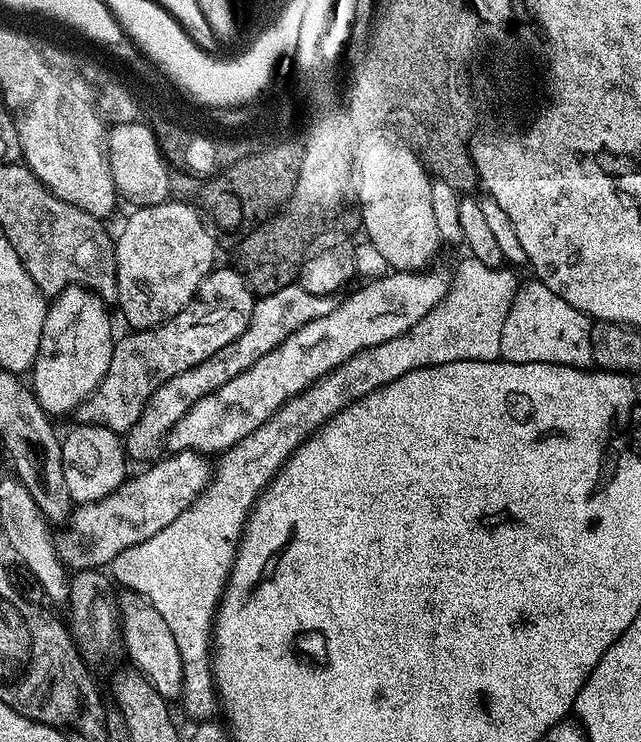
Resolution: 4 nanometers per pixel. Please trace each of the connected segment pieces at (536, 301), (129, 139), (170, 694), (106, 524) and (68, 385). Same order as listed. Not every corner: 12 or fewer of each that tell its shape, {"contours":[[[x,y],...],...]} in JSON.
{"contours":[[[517,289],[501,359],[589,369],[591,317]],[[147,123],[111,125],[116,191],[140,206],[172,192],[170,165]],[[144,597],[119,601],[122,648],[165,700],[184,694],[182,654]],[[172,452],[74,512],[85,565],[170,526],[214,479]],[[73,286],[42,322],[30,387],[75,413],[112,357],[99,295]]]}

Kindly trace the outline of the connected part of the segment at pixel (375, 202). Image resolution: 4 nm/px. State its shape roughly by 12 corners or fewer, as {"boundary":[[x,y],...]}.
{"boundary":[[395,138],[359,153],[367,243],[389,269],[442,247],[429,169]]}

